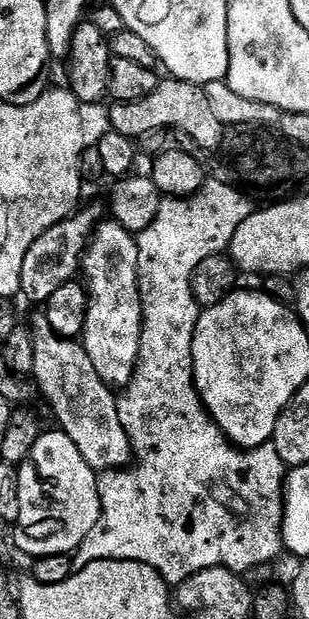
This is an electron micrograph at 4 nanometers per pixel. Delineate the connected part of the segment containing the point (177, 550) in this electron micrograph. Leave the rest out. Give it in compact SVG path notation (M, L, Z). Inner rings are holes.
M206 180L202 188L191 197L169 197L162 200L159 215L155 215L151 227L136 234L137 245L141 249L141 306L143 307L141 342L139 343L137 370L133 372L133 382L126 385L123 392L117 397L119 419L123 423L123 431L127 431L129 436L135 464L132 467L111 469L98 476L97 490L101 500L101 518L91 531L91 535L87 535L87 539L83 539L81 546L72 554L74 570L87 567L96 561L138 561L154 569L170 587L176 587L182 585L191 575L195 575L199 571L207 571L211 567L223 567L233 573L245 575L248 574L248 569L257 569L260 565L275 560L280 553L283 553L281 528L285 518L287 467L283 463L283 459L279 459L279 451L275 451L272 443L260 445L254 449L237 448L205 410L205 404L201 402L201 397L197 394L197 387L193 384L193 340L195 339L197 320L201 318L202 308L197 304L195 295L192 293L192 275L203 259L207 259L213 254L224 254L229 248L235 231L239 231L239 223L243 223L243 219L247 219L255 212L255 205L252 205L240 193L240 191L242 192L240 188L237 189L232 189L231 186L224 185L221 181Z

